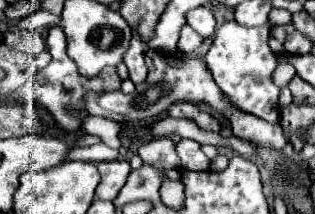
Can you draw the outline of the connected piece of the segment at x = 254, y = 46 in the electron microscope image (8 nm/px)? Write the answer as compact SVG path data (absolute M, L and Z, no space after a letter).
M229 20L215 30L213 44L211 44L205 60L209 64L209 70L211 70L217 86L231 98L231 102L237 108L275 124L275 122L279 122L277 98L279 98L281 90L273 82L273 70L277 66L277 60L267 44L267 32L269 32L267 24L247 28L247 26L237 24L235 20Z

